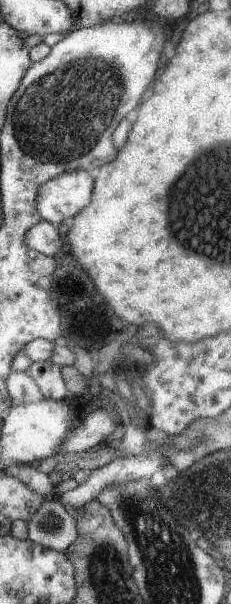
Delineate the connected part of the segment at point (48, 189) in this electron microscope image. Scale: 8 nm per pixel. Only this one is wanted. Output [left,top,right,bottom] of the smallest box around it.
[36,170,93,224]

